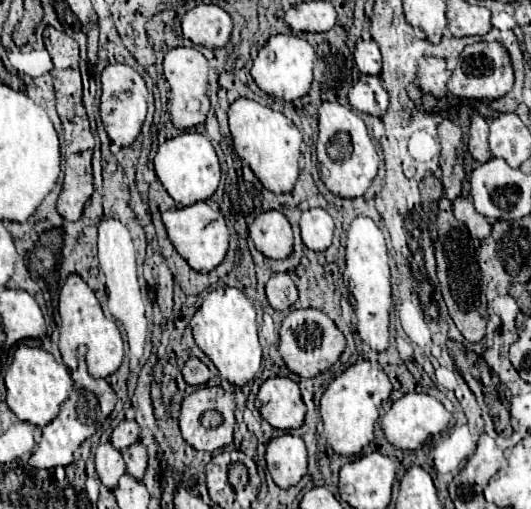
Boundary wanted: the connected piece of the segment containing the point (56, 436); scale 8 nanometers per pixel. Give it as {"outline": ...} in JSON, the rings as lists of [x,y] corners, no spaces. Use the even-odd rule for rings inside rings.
{"outline":[[[79,361],[79,369],[71,373],[71,377],[75,381],[71,397],[61,403],[59,415],[47,427],[43,427],[43,437],[37,445],[37,451],[29,459],[29,465],[35,469],[53,469],[59,465],[67,467],[69,463],[73,463],[75,449],[97,431],[97,427],[109,417],[117,403],[117,395],[111,385],[105,379],[93,379],[87,371],[85,361]]]}

